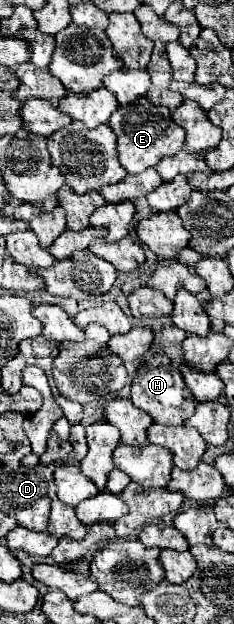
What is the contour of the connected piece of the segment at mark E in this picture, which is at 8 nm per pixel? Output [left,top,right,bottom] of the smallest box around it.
[108,97,184,175]

